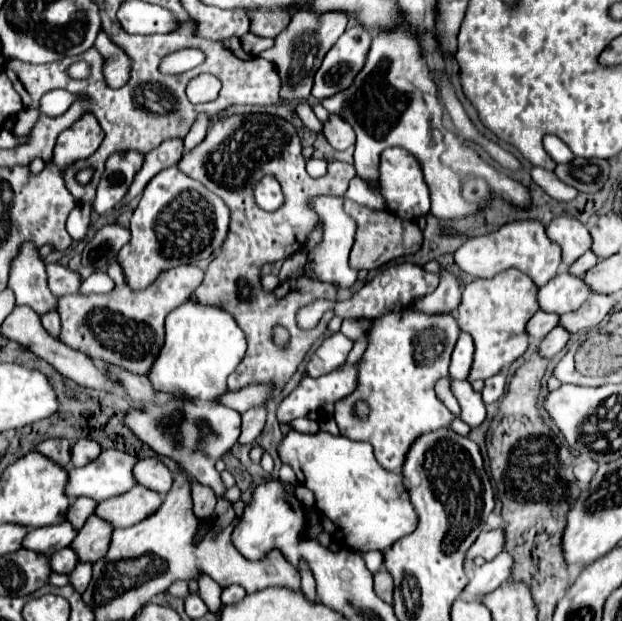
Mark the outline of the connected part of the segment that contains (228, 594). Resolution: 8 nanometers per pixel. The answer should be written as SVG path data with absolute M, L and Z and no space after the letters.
M238 585L224 587L222 589L222 605L232 605L232 603L240 601L244 595L246 595L246 591L242 587L238 587Z

